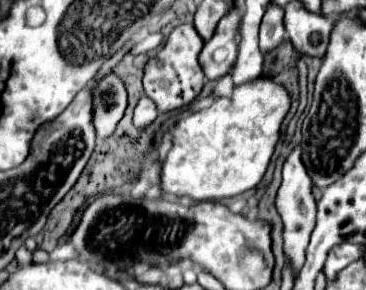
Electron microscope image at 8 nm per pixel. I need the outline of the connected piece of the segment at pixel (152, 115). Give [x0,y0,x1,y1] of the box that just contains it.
[133,95,157,129]

